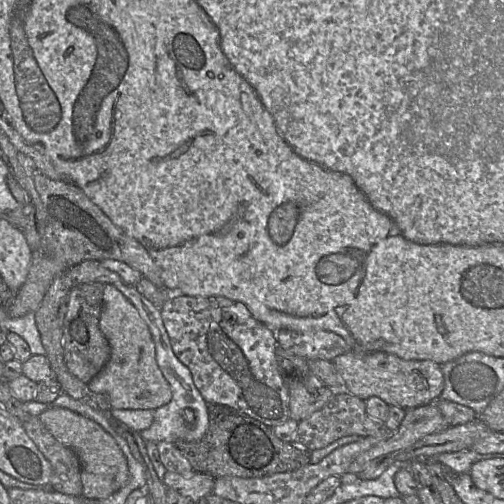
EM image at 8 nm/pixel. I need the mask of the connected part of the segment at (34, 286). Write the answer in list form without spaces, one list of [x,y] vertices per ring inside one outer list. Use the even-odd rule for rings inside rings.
[[[41,172],[33,175],[33,180],[44,207],[45,227],[38,247],[32,251],[27,280],[7,308],[11,318],[35,312],[56,276],[86,260],[125,262],[165,290],[161,271],[147,249],[116,226],[78,186],[68,181],[52,180]]]

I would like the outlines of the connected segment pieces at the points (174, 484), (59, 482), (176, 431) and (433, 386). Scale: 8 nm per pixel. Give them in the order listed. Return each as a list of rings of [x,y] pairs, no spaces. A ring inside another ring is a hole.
[[[166,471],[162,482],[167,490],[174,490],[196,503],[200,498],[212,493],[215,478],[196,472],[191,476],[182,476]]]
[[[31,417],[23,426],[28,437],[51,464],[50,488],[70,496],[82,496],[81,466],[77,454],[58,442],[38,417]]]
[[[123,281],[115,283],[117,289],[138,309],[140,316],[147,323],[156,350],[156,362],[168,382],[171,391],[171,401],[154,411],[154,419],[151,426],[140,432],[143,440],[158,443],[161,441],[175,443],[176,441],[193,442],[200,440],[208,428],[208,410],[207,403],[196,388],[190,370],[182,364],[175,356],[170,338],[165,329],[161,311],[145,296],[143,296],[132,285],[127,285]]]
[[[347,352],[332,360],[342,378],[343,390],[366,401],[372,396],[381,398],[389,406],[414,409],[439,399],[444,389],[441,365],[430,360],[404,360],[384,352]]]

